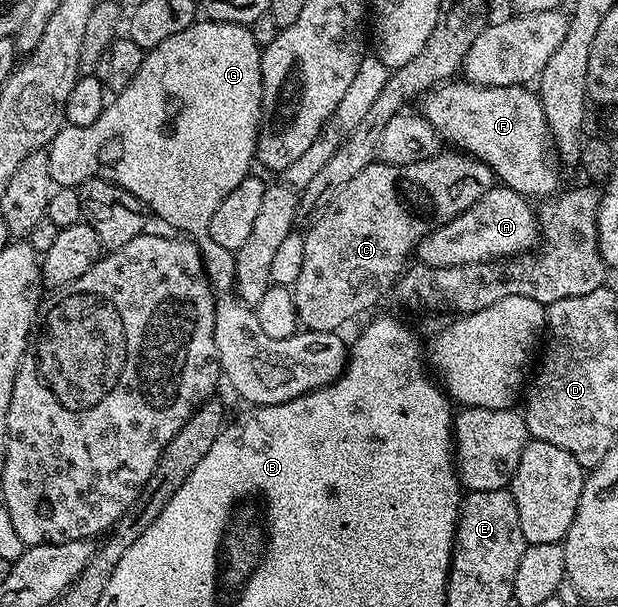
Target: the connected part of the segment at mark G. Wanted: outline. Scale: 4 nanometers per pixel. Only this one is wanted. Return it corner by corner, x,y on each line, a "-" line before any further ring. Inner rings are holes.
203,18
188,25
188,29
183,29
181,33
175,33
168,37
168,41
160,41
160,45
149,48
146,51
144,61
132,77
128,86
117,92
103,107
100,117
87,127
63,126
62,130
56,133
56,137
48,144
48,154
50,157
50,168
52,177
58,187
77,188
79,183
86,179
106,179
110,183
120,185
120,189
128,189
137,199
143,200
155,216
165,219
173,225
180,223
190,223
194,219
193,211
196,214
205,216
208,207
194,203
190,199
210,199
217,201
228,197
240,181
244,181
246,176
251,174
256,163
256,152
258,150
258,128
262,125
262,74
260,73
260,61
262,60
262,48
259,47
256,37
252,37
249,26
241,23
218,23
214,19

